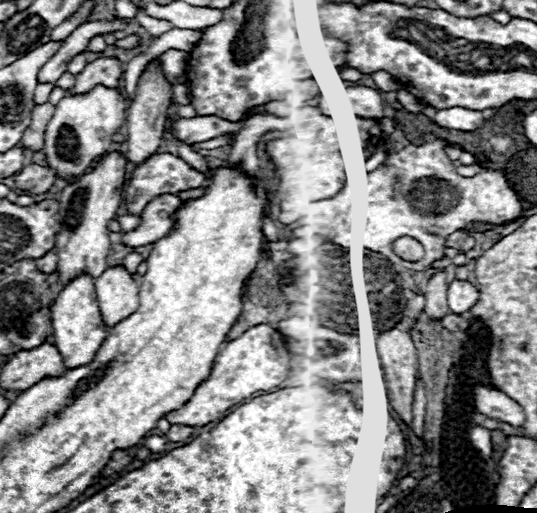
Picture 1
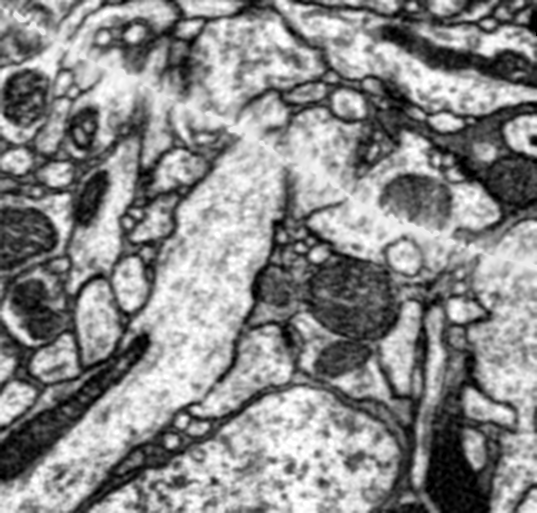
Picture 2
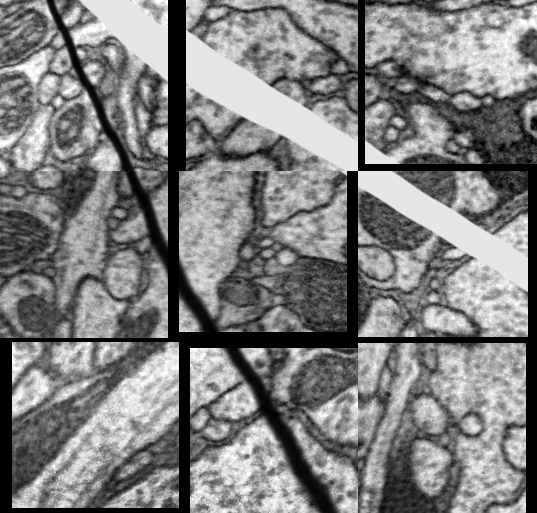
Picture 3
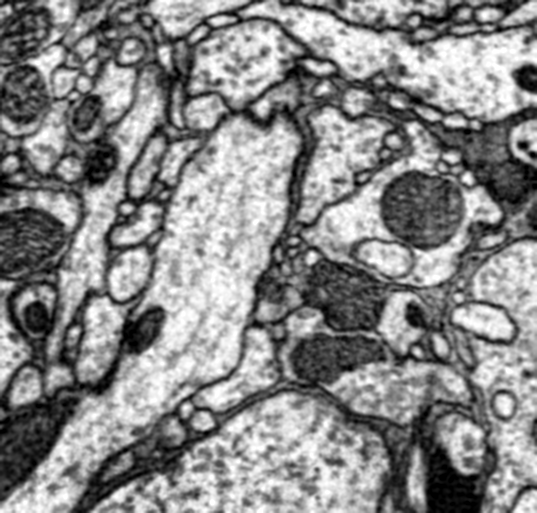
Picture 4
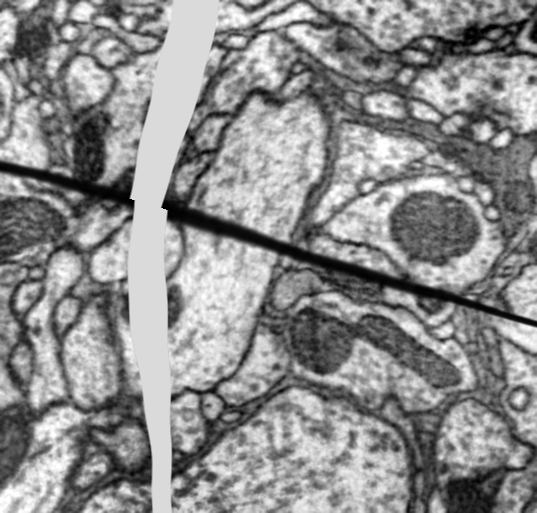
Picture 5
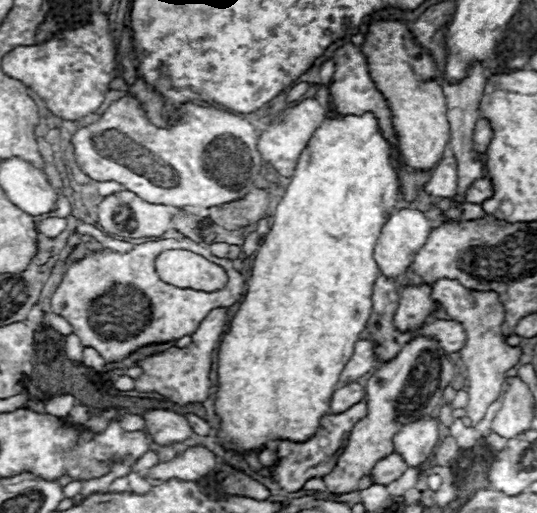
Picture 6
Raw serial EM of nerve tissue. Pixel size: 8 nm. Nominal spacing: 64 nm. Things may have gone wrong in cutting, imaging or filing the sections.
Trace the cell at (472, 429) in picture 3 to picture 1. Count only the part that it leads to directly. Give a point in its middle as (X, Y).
(488, 402)

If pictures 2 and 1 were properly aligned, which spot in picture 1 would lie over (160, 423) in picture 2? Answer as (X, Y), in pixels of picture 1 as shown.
(144, 428)

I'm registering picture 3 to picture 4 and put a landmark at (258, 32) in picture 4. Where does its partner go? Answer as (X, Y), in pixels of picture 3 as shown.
(265, 23)

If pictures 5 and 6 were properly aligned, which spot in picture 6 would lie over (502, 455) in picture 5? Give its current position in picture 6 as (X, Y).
(38, 61)

